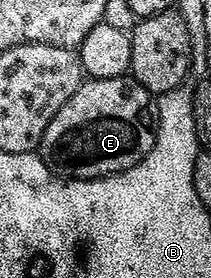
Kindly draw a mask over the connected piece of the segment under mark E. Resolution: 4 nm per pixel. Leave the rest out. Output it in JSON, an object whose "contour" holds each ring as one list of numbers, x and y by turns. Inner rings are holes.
{"contour":[[131,77,92,79,50,121,38,154,62,179,105,179,141,163,154,149,157,130,154,96,141,83]]}

